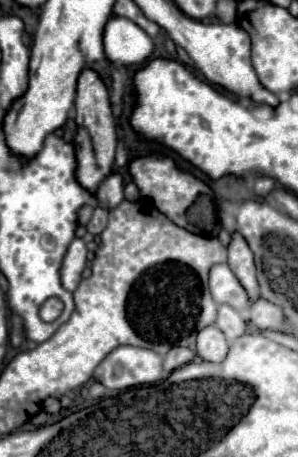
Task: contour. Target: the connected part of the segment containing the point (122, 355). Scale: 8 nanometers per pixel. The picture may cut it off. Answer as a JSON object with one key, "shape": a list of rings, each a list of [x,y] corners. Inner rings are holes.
{"shape":[[[116,347],[94,371],[94,379],[106,389],[122,391],[160,381],[164,357],[144,347]]]}

